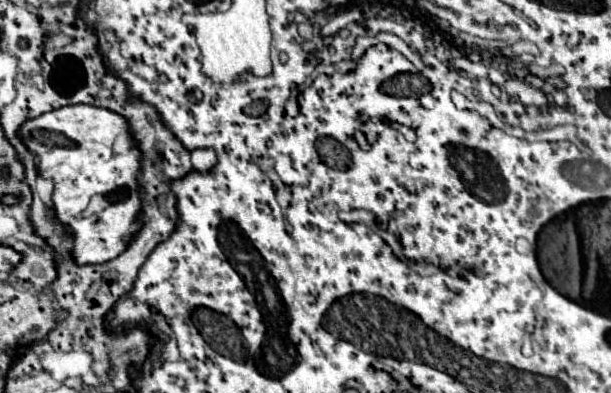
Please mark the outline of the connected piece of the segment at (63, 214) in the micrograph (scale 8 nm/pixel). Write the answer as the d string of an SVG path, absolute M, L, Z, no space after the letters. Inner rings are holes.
M77 104L63 106L51 112L45 112L37 118L31 118L21 124L17 136L25 144L25 148L35 156L35 168L41 178L49 178L55 184L51 208L55 218L71 230L71 256L75 264L103 264L123 252L123 242L127 242L127 234L135 230L135 214L139 214L141 194L139 194L139 150L135 150L135 140L127 134L127 126L123 126L123 116L103 110L97 106ZM93 196L103 196L107 206L101 212L87 212L87 206Z

